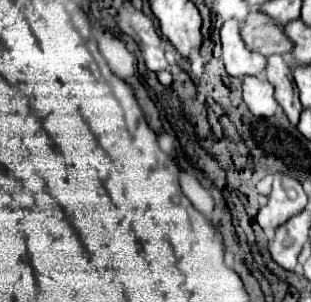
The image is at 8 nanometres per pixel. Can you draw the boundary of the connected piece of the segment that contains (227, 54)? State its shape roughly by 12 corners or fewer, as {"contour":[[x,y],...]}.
{"contour":[[240,23],[220,29],[224,67],[232,77],[260,75],[266,57],[246,49]]}

